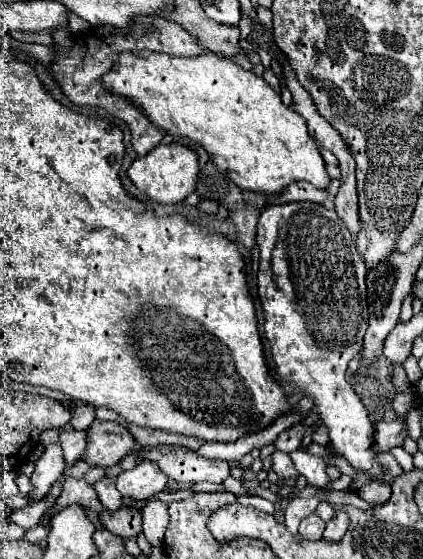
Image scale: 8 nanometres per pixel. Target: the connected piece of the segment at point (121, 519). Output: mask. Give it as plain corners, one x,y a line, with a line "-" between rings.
120,507
118,511
102,511
100,523
118,537
136,537
142,531
142,509

